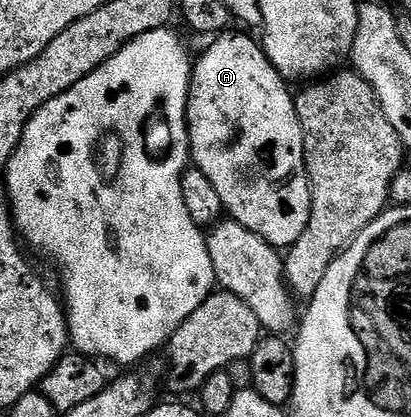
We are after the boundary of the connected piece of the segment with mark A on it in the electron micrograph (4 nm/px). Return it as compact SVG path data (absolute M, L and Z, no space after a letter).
M222 33L212 40L213 43L201 56L196 56L193 63L193 76L189 82L189 108L187 109L187 121L189 122L189 154L192 166L198 167L207 181L215 185L215 193L219 193L219 201L223 201L228 218L233 219L239 225L243 225L251 233L263 237L272 247L288 249L303 237L303 229L307 229L307 221L311 217L311 193L309 178L305 172L305 146L303 145L303 129L299 125L297 116L297 104L294 92L289 92L290 84L271 65L271 61L265 56L265 48L257 43L249 35L233 35L234 33Z

